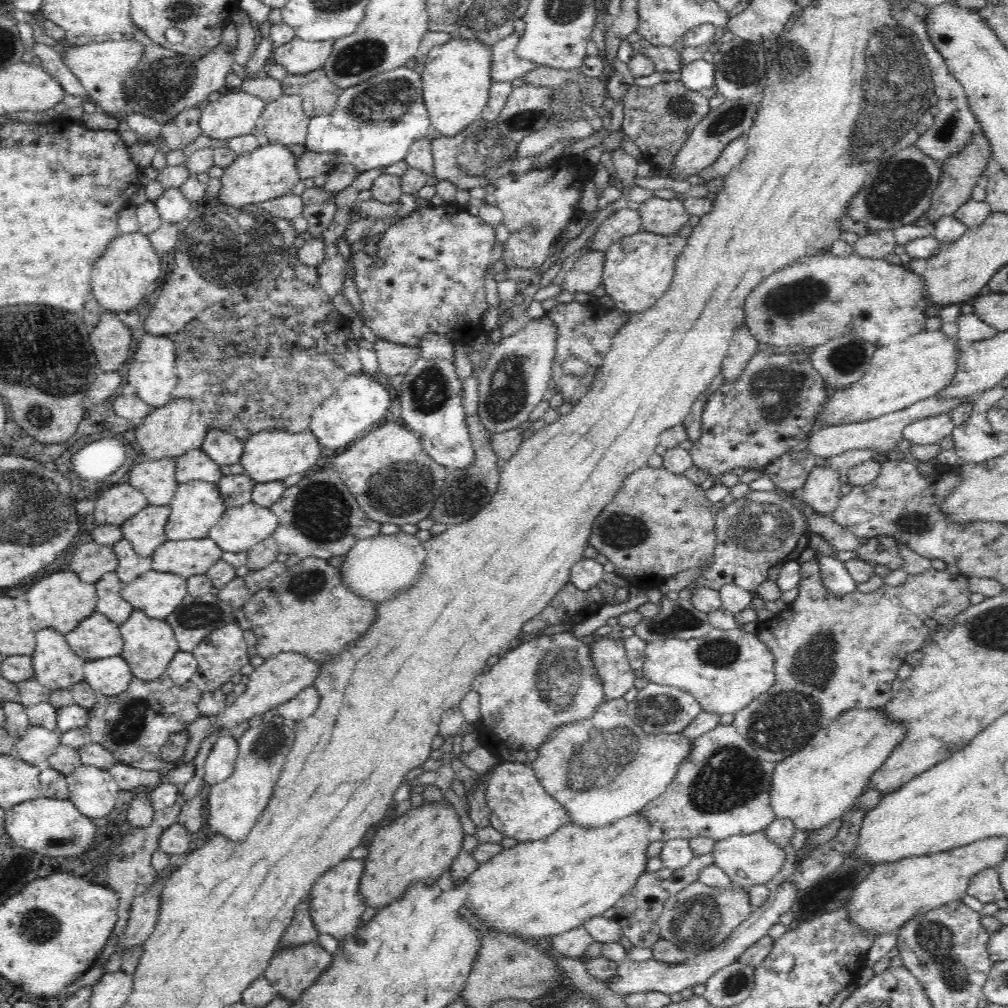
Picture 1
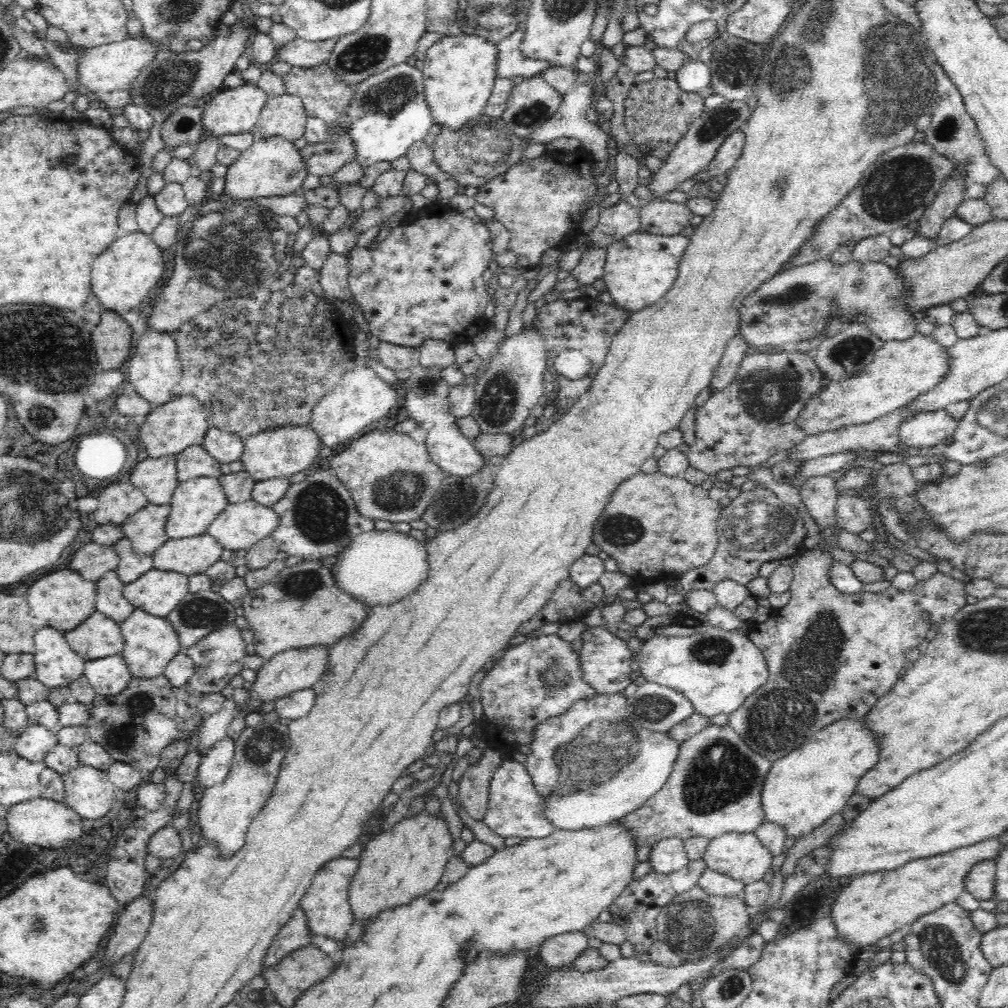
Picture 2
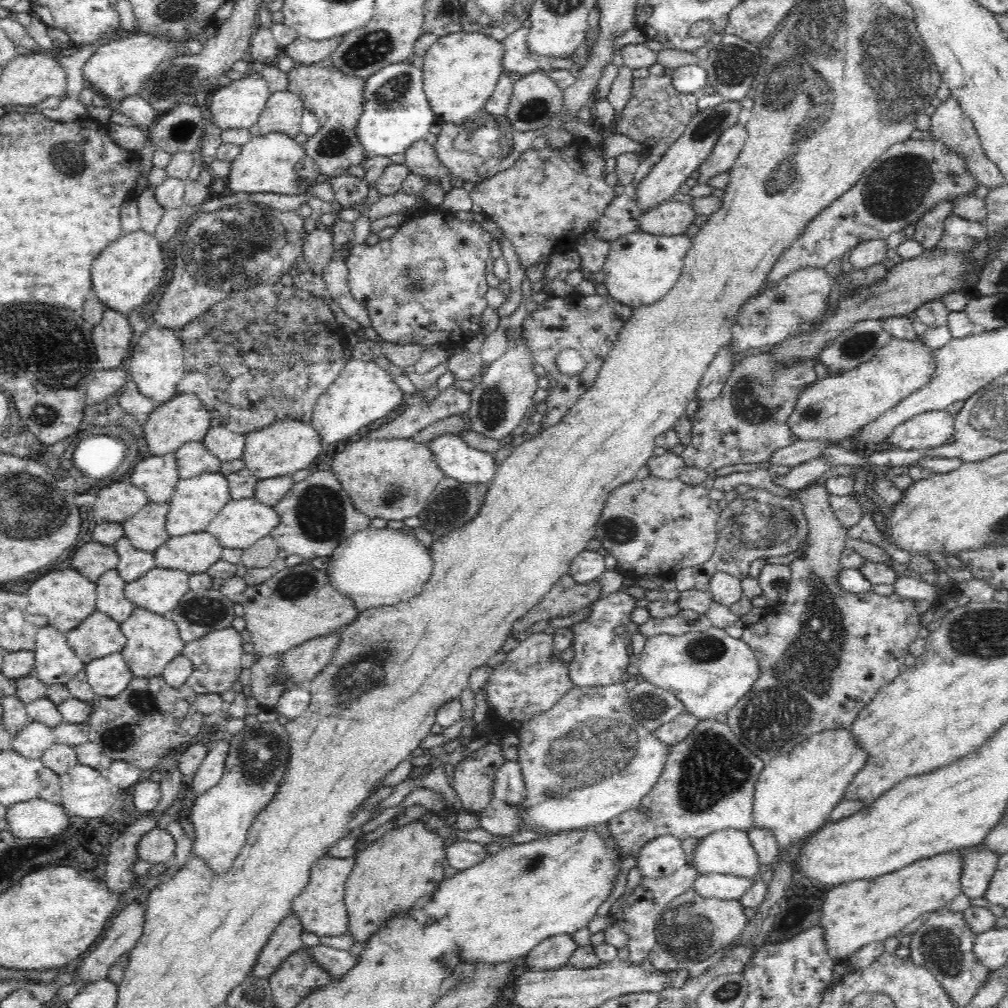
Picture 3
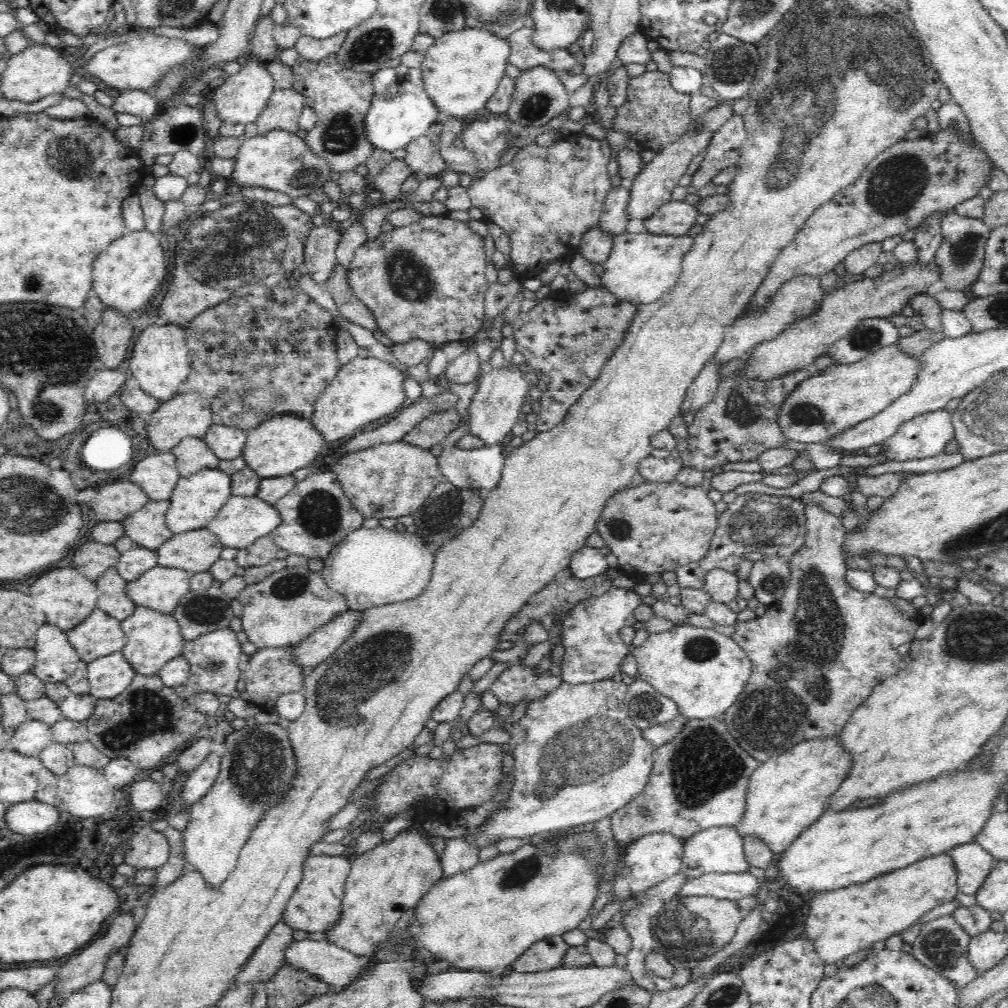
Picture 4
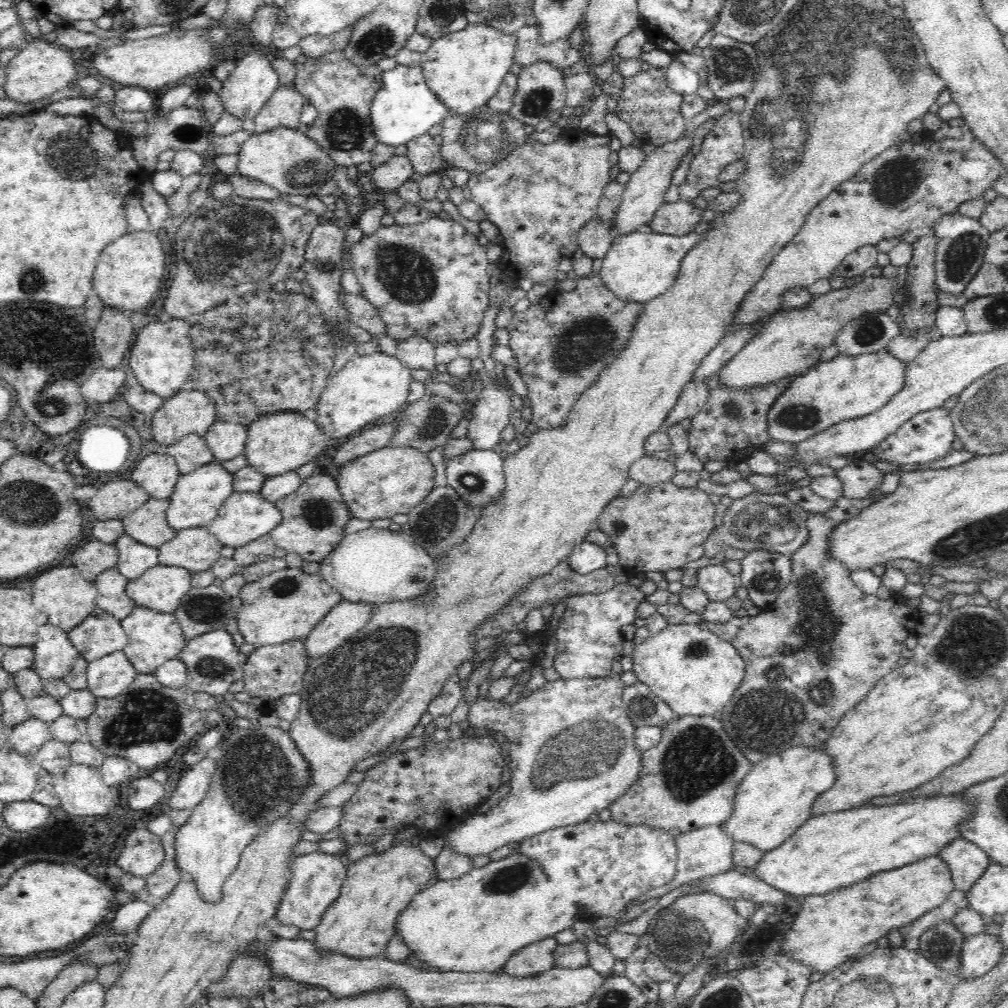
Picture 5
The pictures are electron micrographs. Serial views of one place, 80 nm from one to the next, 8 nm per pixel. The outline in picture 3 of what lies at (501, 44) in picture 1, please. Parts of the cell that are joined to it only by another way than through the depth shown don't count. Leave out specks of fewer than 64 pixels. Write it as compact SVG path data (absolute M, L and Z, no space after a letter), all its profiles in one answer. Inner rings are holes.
M520 27L501 41L504 45L504 58L502 58L504 73L518 72L522 76L535 70L548 73L556 69L570 69L574 63L570 57L545 57L530 51L528 32L529 28Z

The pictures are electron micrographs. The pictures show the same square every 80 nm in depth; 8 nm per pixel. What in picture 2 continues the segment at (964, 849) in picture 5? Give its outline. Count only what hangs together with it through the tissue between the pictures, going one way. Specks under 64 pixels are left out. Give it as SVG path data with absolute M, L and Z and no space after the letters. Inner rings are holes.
M984 859L977 862L970 872L965 876L965 891L972 893L976 900L994 900L995 901L995 884L996 884L996 860Z

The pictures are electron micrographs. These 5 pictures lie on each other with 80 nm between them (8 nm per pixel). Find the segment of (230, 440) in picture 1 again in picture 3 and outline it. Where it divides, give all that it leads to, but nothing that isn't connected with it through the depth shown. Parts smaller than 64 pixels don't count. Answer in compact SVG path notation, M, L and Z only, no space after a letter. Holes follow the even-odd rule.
M221 426L210 427L204 437L204 446L221 462L242 459L246 436Z

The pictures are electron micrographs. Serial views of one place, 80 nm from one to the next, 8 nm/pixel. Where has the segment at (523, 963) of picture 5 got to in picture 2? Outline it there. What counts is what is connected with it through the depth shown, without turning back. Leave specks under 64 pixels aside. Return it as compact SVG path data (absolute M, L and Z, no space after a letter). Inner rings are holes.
M580 930L551 936L538 948L538 962L553 969L572 964L573 960L588 948L589 938L590 936Z

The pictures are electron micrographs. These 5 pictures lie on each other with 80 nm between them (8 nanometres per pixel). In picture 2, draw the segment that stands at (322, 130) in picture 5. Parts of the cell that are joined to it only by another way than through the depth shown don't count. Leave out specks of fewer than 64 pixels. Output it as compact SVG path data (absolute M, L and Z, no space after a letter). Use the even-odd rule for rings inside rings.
M327 61L312 68L292 67L283 79L286 93L299 96L303 100L306 114L322 119L329 127L334 126L342 118L354 96L354 85L350 86L338 80L338 75L330 68ZM341 130L336 133L336 131L328 131L327 141L323 143L308 143L300 153L306 161L306 169L308 169L308 174L315 174L318 176L332 176L336 174L336 170L340 170L344 164L348 162L356 161L356 145L352 141L352 137L346 133L346 131Z

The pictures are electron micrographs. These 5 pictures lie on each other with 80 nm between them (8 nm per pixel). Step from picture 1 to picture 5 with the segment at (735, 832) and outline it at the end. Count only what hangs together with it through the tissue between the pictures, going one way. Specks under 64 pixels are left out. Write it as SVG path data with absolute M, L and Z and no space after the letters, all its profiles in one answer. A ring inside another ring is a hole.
M713 716L676 717L664 725L660 744L644 751L639 779L609 804L612 819L648 826L678 836L686 831L721 826L732 818L738 782L754 764L732 743Z

